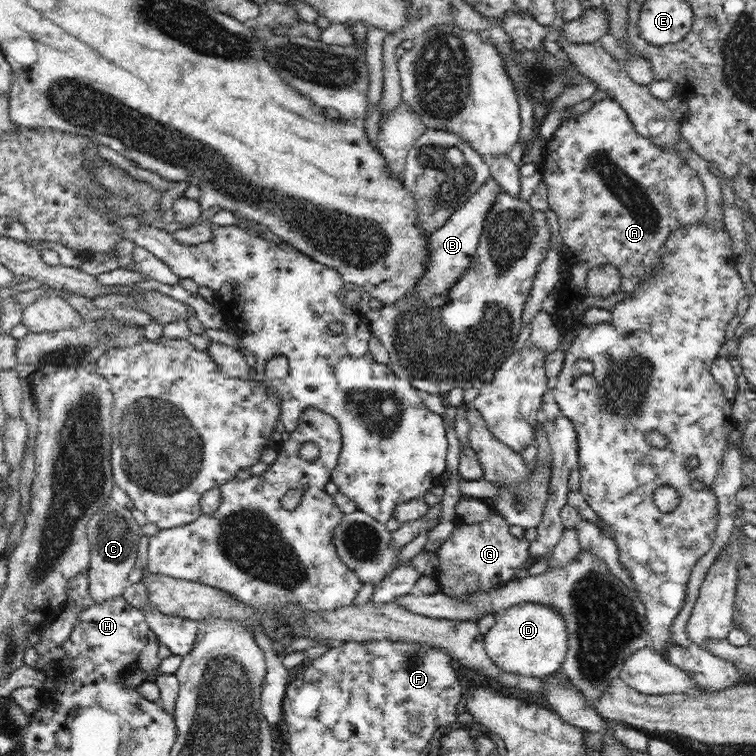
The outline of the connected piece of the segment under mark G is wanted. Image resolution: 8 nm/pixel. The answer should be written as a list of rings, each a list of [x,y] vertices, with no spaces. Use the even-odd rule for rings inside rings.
[[[496,513],[490,516],[488,522],[482,524],[466,524],[458,521],[451,535],[436,552],[439,557],[437,572],[440,574],[440,579],[438,580],[442,580],[444,587],[441,592],[450,596],[468,596],[476,590],[489,590],[516,578],[516,570],[520,570],[522,564],[528,562],[531,556],[531,542],[525,537],[525,533],[520,538],[513,536],[508,526],[505,519]]]

